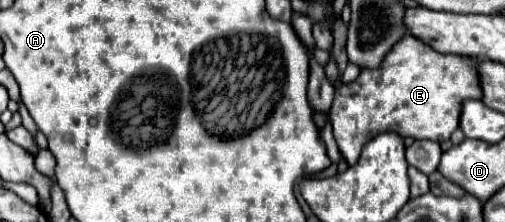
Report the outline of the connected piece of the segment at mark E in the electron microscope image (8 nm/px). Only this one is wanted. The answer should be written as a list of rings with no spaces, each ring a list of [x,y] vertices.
[[[405,35],[385,55],[381,67],[361,67],[359,77],[335,89],[329,113],[333,135],[347,165],[355,165],[361,149],[371,137],[393,131],[397,135],[429,141],[445,141],[459,127],[459,109],[465,99],[479,99],[477,63],[469,57],[443,55],[429,45]]]

